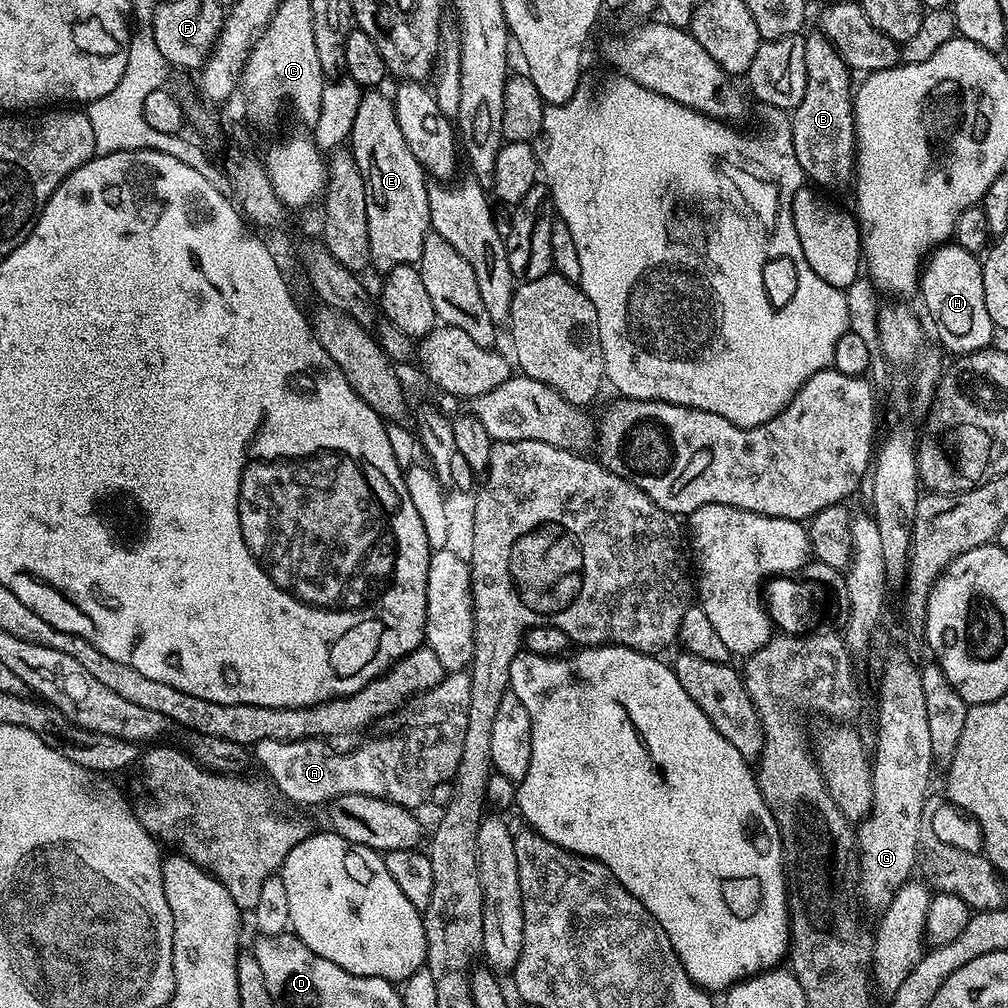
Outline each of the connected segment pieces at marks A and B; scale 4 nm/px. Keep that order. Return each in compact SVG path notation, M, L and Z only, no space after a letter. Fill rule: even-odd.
M467 671L449 672L434 686L419 696L413 696L403 713L404 725L389 736L368 740L353 752L335 752L331 743L324 740L295 740L294 742L258 742L254 745L254 760L264 767L272 784L288 800L296 804L320 804L335 796L362 794L370 798L382 798L409 810L419 809L419 804L428 804L432 791L440 784L447 784L455 777L458 762L462 762L462 741L466 738L466 718L470 718L470 682Z
M823 33L808 34L804 45L806 46L807 86L802 102L790 114L792 149L809 181L814 180L815 182L812 182L815 185L840 186L853 179L855 169L855 119L853 118L852 85L850 86L852 72L845 60L838 55L836 48L825 39Z

